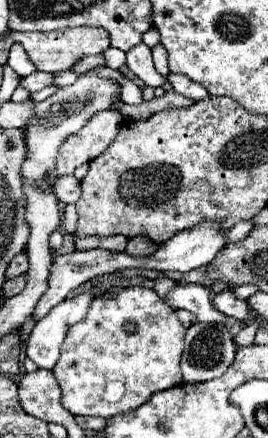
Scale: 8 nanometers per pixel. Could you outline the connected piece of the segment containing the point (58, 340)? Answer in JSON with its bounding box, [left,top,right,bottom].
[26,289,96,369]

